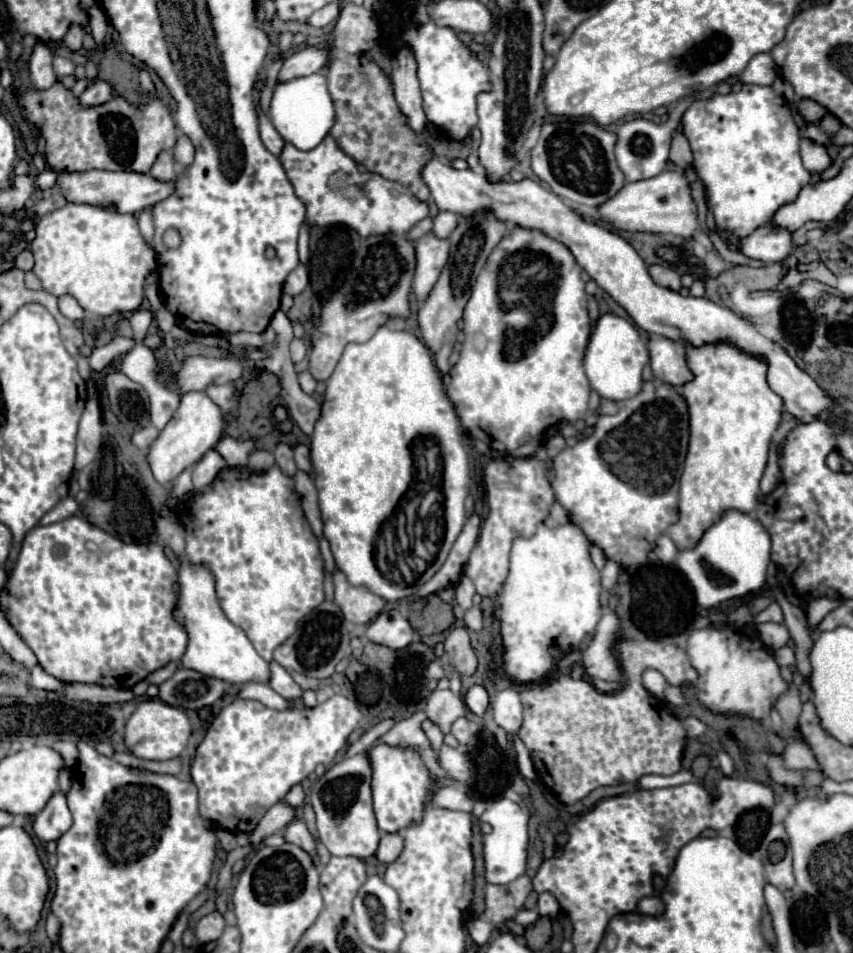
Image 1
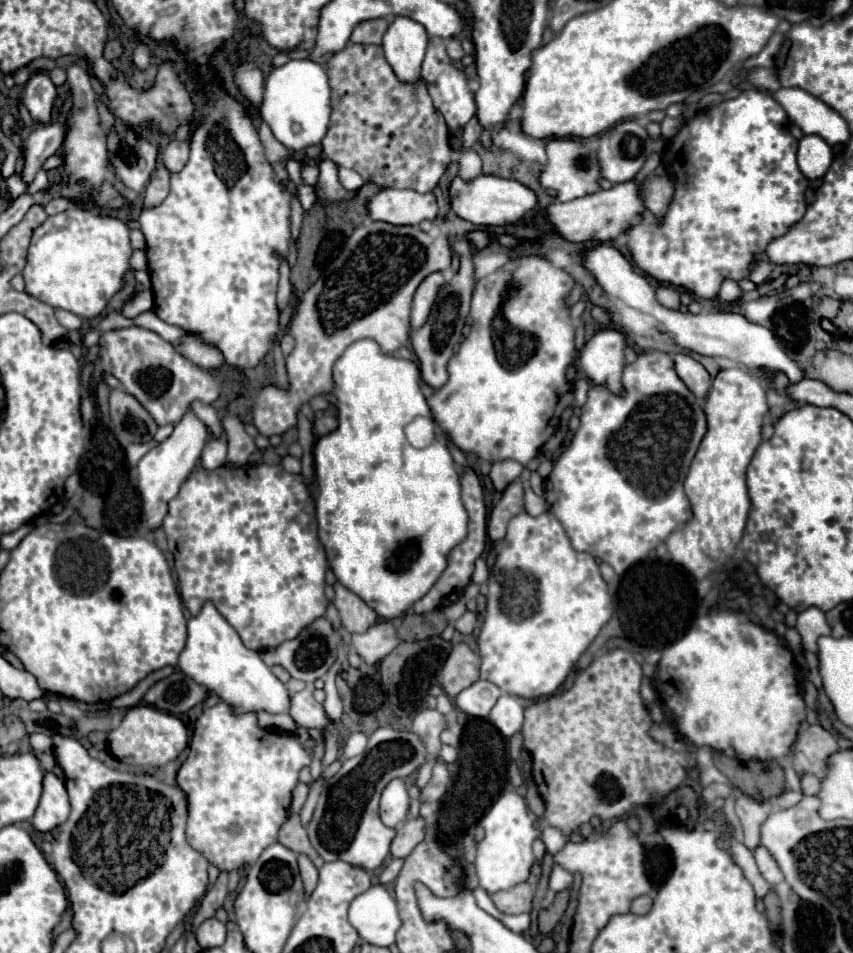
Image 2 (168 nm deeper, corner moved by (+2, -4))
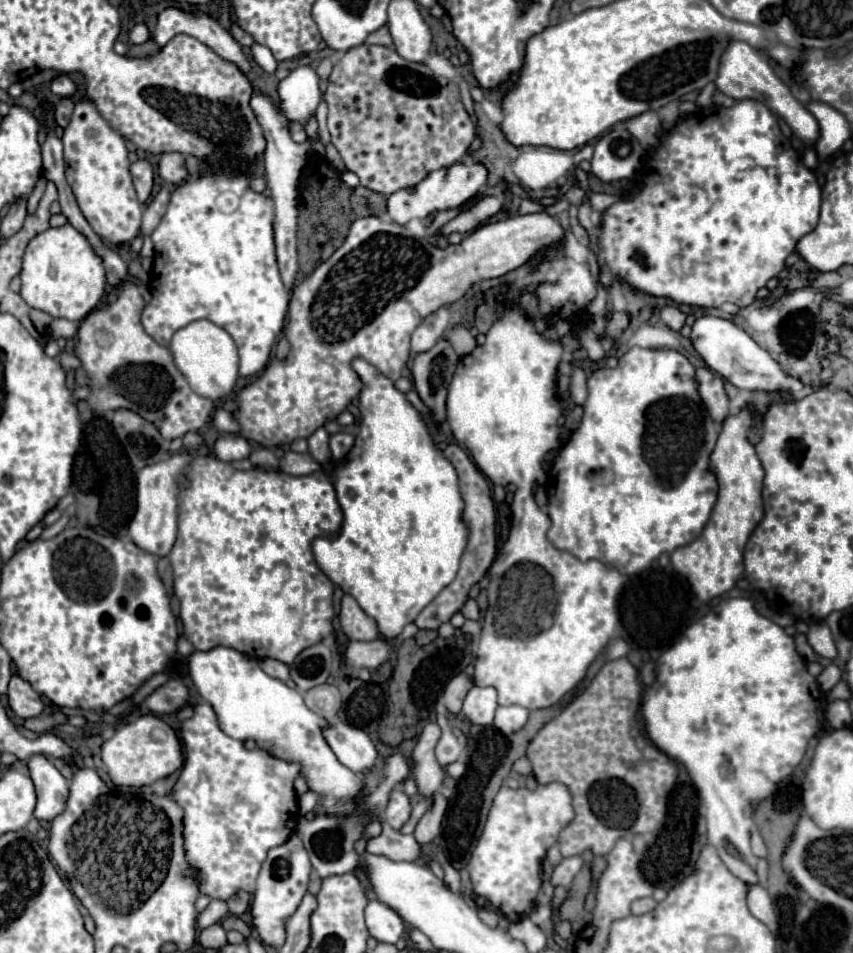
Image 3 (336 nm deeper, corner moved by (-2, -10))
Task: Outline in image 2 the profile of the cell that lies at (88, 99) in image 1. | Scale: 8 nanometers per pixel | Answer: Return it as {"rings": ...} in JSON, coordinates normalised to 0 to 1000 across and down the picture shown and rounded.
{"rings":[[[68,129],[47,131],[42,133],[40,140],[35,140],[35,144],[30,146],[30,171],[23,184],[30,194],[40,190],[40,184],[49,177],[52,169],[68,161],[68,156],[75,150],[75,142],[77,142],[77,131]]]}

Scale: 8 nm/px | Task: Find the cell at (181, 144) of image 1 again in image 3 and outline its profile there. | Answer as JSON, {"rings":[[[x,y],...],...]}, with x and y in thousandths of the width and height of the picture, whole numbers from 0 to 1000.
{"rings":[[[190,161],[188,163],[188,173],[185,173],[185,184],[202,194],[213,192],[220,186],[216,163],[213,161]]]}

